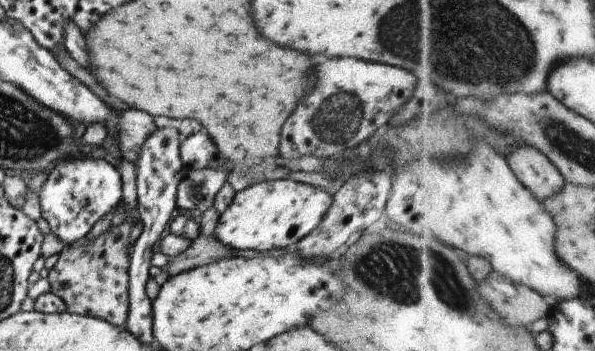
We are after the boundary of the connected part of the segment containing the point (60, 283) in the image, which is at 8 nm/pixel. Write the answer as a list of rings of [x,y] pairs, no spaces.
[[[124,218],[118,225],[111,225],[106,231],[95,239],[80,238],[78,241],[66,244],[58,253],[58,259],[54,266],[48,270],[47,280],[50,292],[61,299],[69,314],[90,316],[104,320],[106,323],[124,328],[128,307],[128,264],[131,243],[129,233],[131,222]]]

